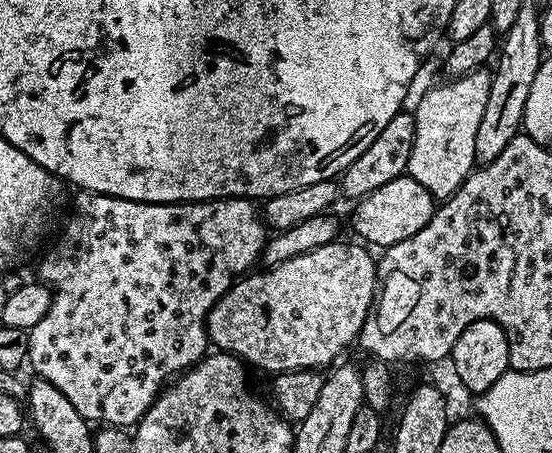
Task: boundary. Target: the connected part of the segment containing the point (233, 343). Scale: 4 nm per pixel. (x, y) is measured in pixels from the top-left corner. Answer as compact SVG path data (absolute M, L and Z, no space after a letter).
M336 240L321 248L313 248L313 252L293 256L293 260L260 269L260 274L251 272L232 281L225 296L213 304L207 317L210 345L216 351L234 354L248 367L271 370L272 375L286 374L289 370L330 367L336 361L334 358L350 342L352 345L358 339L377 298L377 262L373 254L371 258L372 251L343 241Z

